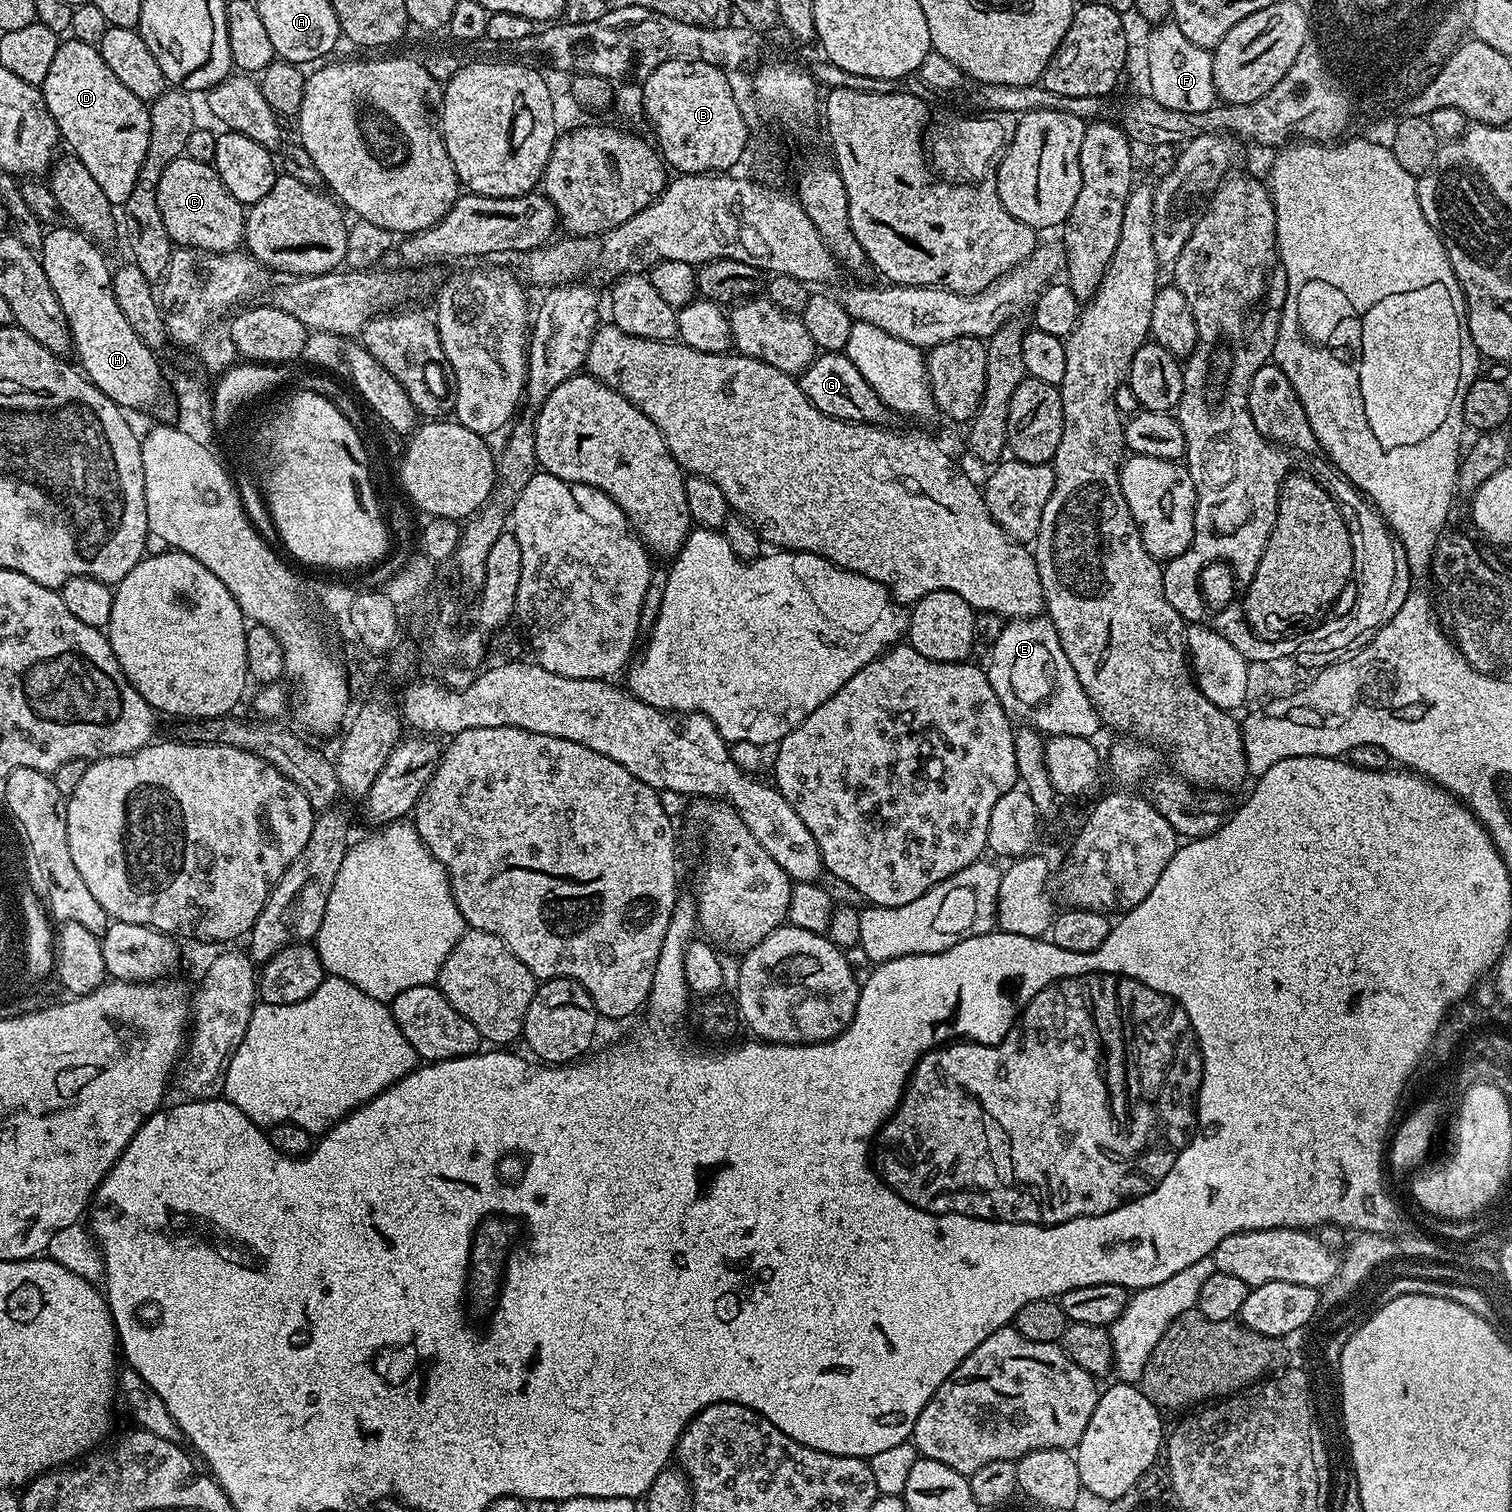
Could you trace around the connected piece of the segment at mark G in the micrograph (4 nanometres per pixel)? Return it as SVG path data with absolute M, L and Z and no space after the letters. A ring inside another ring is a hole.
M820 352L812 365L800 373L798 383L802 394L806 394L809 402L825 416L877 426L887 425L888 419L893 419L894 414L884 405L882 398L874 394L870 382L858 374L858 366L854 366L854 362L850 362L850 358L843 352Z

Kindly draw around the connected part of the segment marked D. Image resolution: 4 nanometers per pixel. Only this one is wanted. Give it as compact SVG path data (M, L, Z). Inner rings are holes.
M68 38L61 43L54 63L42 85L48 112L60 131L60 139L69 144L71 155L77 156L90 170L90 178L98 182L102 194L113 206L123 206L138 182L138 170L146 158L150 138L149 105L134 98L118 78L102 62L99 47Z

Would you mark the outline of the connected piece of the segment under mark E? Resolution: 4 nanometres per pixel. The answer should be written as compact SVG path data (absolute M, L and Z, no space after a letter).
M1043 615L1027 620L1012 620L1005 623L1002 634L996 643L991 645L992 657L986 664L990 686L1001 700L1006 712L1021 725L1035 728L1045 737L1049 736L1087 736L1095 737L1095 732L1102 728L1099 712L1090 702L1086 690L1082 690L1082 682L1078 682L1078 674L1074 674L1074 666L1070 666L1070 658L1066 658L1066 650L1062 650L1058 634L1052 621Z

